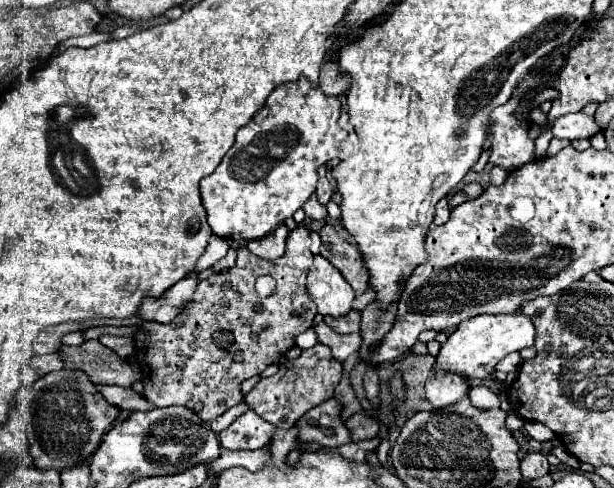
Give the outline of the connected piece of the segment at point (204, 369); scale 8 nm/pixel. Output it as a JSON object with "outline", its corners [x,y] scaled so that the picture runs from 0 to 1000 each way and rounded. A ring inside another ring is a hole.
{"outline":[[[487,461],[467,486],[464,523],[445,535],[422,531],[406,518],[402,506],[389,510],[386,539],[379,551],[366,559],[350,559],[340,572],[331,572],[314,605],[311,625],[279,662],[249,662],[236,658],[220,682],[220,719],[223,744],[233,752],[233,797],[243,826],[252,834],[298,830],[314,838],[331,863],[347,863],[373,834],[389,830],[399,814],[389,789],[412,768],[425,768],[441,744],[454,744],[471,715],[480,711],[480,691],[500,678],[510,666],[510,650],[516,645],[516,629],[507,609],[500,609],[500,555],[510,539],[510,518],[503,514],[507,490],[503,469]],[[422,564],[445,564],[451,572],[451,596],[422,617],[415,605],[415,572]]]}

